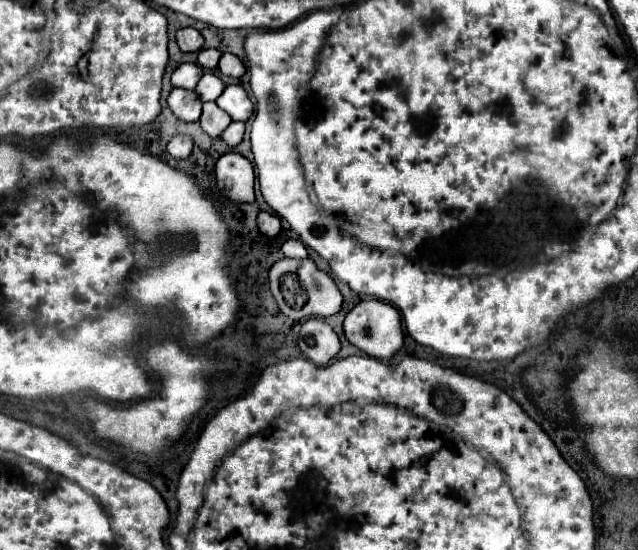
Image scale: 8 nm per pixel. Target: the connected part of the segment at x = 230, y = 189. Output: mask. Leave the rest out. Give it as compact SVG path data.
M228 152L214 168L218 190L232 202L254 202L254 170L238 152Z

